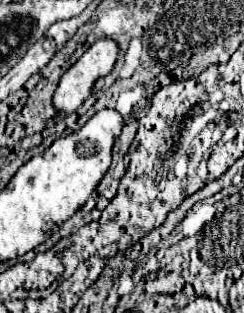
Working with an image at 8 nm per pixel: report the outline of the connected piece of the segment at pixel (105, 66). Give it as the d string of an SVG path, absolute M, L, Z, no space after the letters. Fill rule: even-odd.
M99 39L93 43L77 63L61 77L53 95L53 105L59 113L73 113L91 97L97 79L107 77L119 57L119 43L113 39Z

